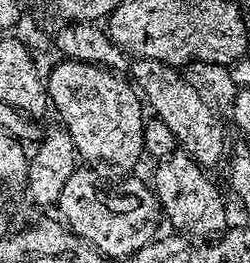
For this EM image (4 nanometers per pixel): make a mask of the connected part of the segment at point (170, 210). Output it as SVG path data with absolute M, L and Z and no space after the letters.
M175 151L170 157L159 160L154 166L152 188L162 206L162 215L175 225L177 232L194 239L214 239L227 228L226 205L222 193L214 186L207 170L183 151Z

